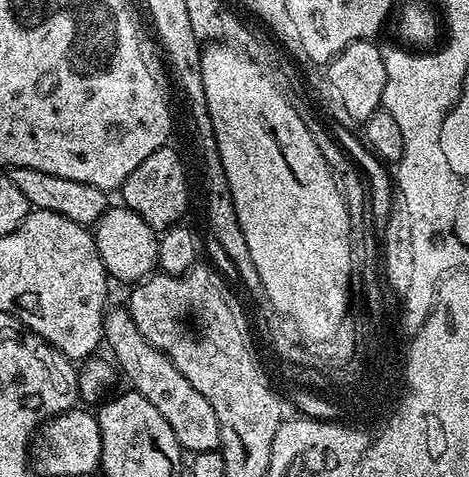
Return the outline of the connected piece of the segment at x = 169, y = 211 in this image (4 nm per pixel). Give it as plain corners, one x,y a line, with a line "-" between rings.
161,147
148,157
144,157
144,161
140,161
136,169
132,169
132,173
123,181
120,188
121,202
140,217
144,217
146,224
158,233
175,226
190,203
190,191
186,188
186,167
172,147

